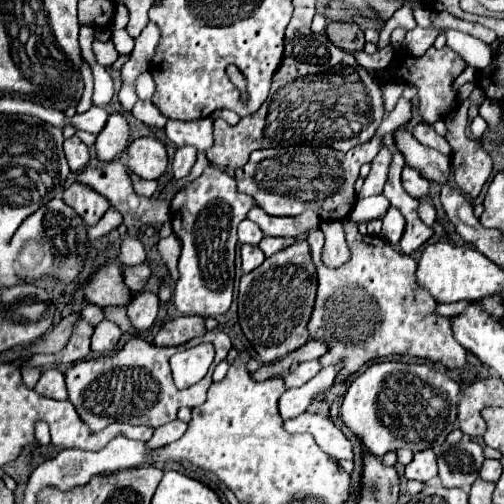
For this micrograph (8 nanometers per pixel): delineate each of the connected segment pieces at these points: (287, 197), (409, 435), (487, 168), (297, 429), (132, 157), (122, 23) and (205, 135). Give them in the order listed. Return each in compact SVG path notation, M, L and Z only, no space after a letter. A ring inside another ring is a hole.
M399 98L397 106L393 112L389 112L381 126L377 128L377 136L373 136L373 140L365 142L365 144L359 144L355 148L351 148L349 152L337 152L335 148L329 148L329 146L297 146L297 148L269 148L269 150L255 150L249 158L249 162L235 170L235 180L237 180L237 188L249 196L253 196L257 200L257 204L271 216L287 216L289 212L293 216L305 212L305 210L313 210L319 214L319 218L323 220L343 220L353 204L355 204L355 182L359 178L359 168L365 164L365 162L371 162L381 144L383 144L383 136L393 132L397 126L403 126L407 120L411 118L411 102L405 100L405 98Z
M375 362L351 382L343 398L341 416L345 426L377 458L397 448L417 452L445 442L457 420L457 394L459 384L433 366Z
M476 85L471 95L462 102L461 106L445 118L445 124L447 124L447 128L449 128L449 132L447 132L445 138L449 140L449 144L455 144L455 146L453 146L453 156L451 156L451 162L453 162L453 166L455 166L455 182L457 182L457 186L459 186L463 192L467 192L469 196L477 196L477 194L481 192L483 184L489 180L489 174L491 174L491 156L483 150L481 142L469 138L467 132L465 132L467 126L469 126L468 109L470 105L474 104L480 107L485 99L486 96L483 89Z
M303 412L293 420L285 420L285 430L291 434L307 432L315 438L319 448L335 460L349 460L353 462L353 446L345 438L345 434L325 416Z
M143 136L131 142L127 156L127 168L145 180L157 180L167 168L165 144L153 136Z
M117 6L117 12L115 12L115 16L113 16L109 28L111 28L111 30L123 30L123 28L127 26L127 22L129 22L127 8L125 8L125 6Z
M201 118L193 122L167 120L165 134L171 142L177 144L177 148L189 144L195 146L199 152L207 152L213 146L213 120L211 118Z

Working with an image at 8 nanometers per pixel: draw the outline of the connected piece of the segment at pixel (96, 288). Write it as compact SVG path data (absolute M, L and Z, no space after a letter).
M109 264L101 268L95 278L85 288L87 300L93 304L107 308L107 306L127 306L131 302L131 290L123 280L123 272L117 264Z

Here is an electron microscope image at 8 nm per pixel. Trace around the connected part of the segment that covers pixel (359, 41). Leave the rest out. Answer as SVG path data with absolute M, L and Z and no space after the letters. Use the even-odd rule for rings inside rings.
M329 22L327 24L327 36L333 44L337 44L339 48L347 50L347 52L357 52L363 50L365 38L363 38L363 30L359 28L359 24L337 24L337 22Z

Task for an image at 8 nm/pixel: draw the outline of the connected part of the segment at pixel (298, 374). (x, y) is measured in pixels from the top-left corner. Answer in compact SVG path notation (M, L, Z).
M311 360L311 362L303 362L303 364L299 364L295 372L291 372L291 374L285 376L286 388L290 389L293 388L293 386L303 386L303 384L309 382L319 370L321 370L321 366L319 366L317 360Z

